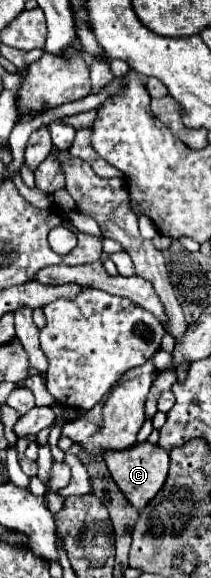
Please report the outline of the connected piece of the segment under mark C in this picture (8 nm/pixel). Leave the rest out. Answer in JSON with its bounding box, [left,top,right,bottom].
[103,441,169,511]

